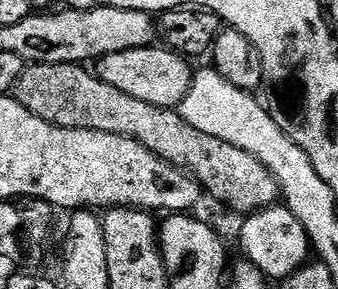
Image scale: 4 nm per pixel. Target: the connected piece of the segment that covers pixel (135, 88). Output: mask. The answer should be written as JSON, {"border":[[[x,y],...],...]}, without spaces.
{"border":[[[158,45],[146,46],[129,52],[113,52],[113,56],[98,59],[97,77],[105,84],[113,84],[113,88],[121,88],[121,92],[133,96],[133,100],[170,110],[182,107],[183,99],[192,93],[190,65],[192,63],[184,55],[173,50]]]}

